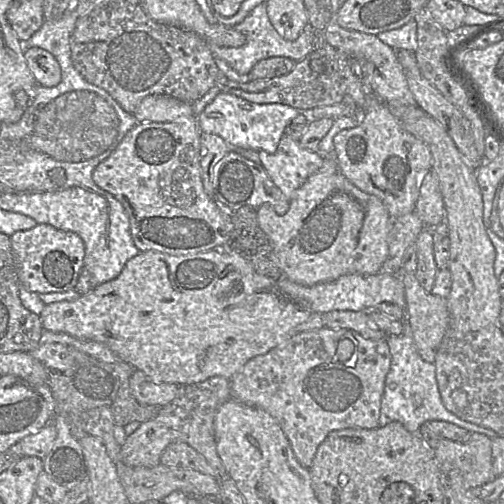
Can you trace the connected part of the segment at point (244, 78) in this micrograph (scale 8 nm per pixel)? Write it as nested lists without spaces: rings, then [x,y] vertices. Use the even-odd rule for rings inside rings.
[[[265,3],[257,5],[242,22],[236,24],[232,28],[245,35],[246,43],[243,46],[224,47],[214,43],[207,43],[207,45],[215,57],[215,63],[218,69],[229,80],[238,83],[246,83],[250,81],[248,73],[251,71],[253,66],[262,59],[274,56],[287,57],[295,62],[303,59],[313,49],[315,49],[315,37],[318,33],[311,27],[307,26],[296,40],[290,41],[284,39],[271,24],[267,15]]]

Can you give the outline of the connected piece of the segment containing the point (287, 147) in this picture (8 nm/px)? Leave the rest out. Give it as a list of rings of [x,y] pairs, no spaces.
[[[286,134],[275,153],[258,151],[258,154],[260,165],[287,199],[322,167],[325,159],[318,151],[303,148]]]

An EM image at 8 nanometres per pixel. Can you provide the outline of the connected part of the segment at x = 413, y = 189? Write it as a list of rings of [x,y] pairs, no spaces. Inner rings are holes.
[[[373,92],[366,95],[365,111],[358,126],[338,132],[333,138],[334,158],[341,173],[361,191],[378,197],[392,219],[415,210],[420,180],[432,168],[427,145],[405,131],[385,102]]]

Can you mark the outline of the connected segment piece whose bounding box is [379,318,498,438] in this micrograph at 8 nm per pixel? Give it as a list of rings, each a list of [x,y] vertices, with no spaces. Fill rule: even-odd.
[[[408,319],[399,320],[404,323],[403,332],[399,335],[387,335],[387,343],[391,354],[391,366],[385,379],[384,393],[381,400],[379,427],[390,422],[401,423],[411,433],[419,433],[420,427],[427,421],[439,420],[453,423],[471,432],[484,434],[489,438],[498,436],[494,431],[477,424],[464,421],[451,413],[443,404],[436,381],[434,363],[424,361],[419,355],[412,337]],[[419,394],[422,403],[416,407],[412,397]]]

